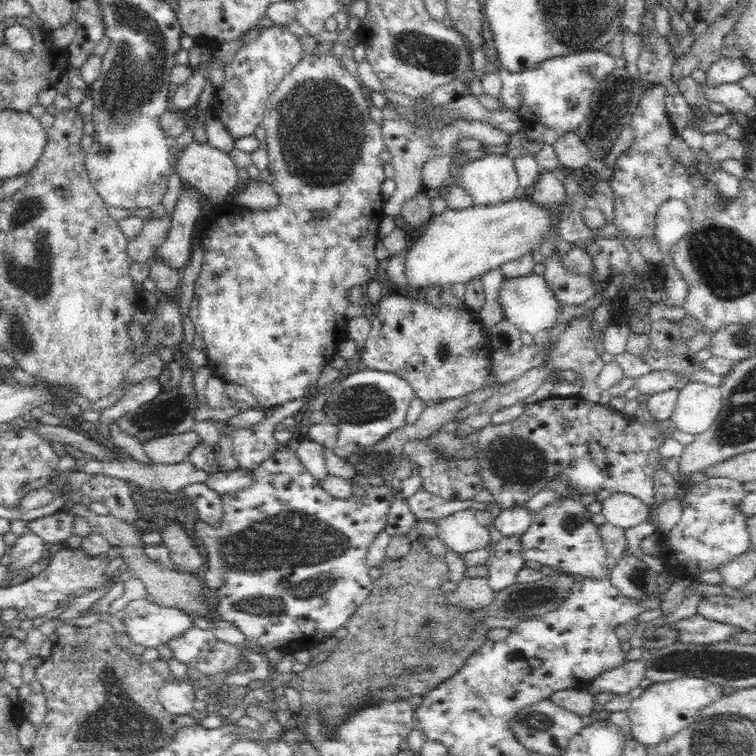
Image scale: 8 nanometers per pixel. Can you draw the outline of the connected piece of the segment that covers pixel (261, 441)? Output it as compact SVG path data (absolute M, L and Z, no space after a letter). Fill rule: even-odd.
M308 398L296 399L286 405L280 405L277 408L270 409L266 417L264 417L260 422L252 424L252 426L236 426L231 424L229 420L216 422L216 428L222 439L228 439L228 445L230 445L230 451L236 459L236 469L242 469L252 472L254 469L258 468L259 464L262 464L264 460L270 458L276 451L284 448L283 444L280 444L274 439L274 430L276 424L280 424L284 418L289 415L294 415L298 410L301 410L303 405L309 402Z

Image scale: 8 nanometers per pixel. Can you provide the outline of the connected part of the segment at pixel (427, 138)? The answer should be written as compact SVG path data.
M385 106L381 110L383 112L383 123L381 131L384 141L384 148L390 152L391 163L395 168L395 191L393 195L384 203L383 211L385 215L398 217L401 216L402 204L408 198L412 198L420 188L423 188L421 172L424 162L428 157L434 155L452 154L453 147L459 139L463 137L474 138L479 140L481 144L486 146L498 146L499 144L507 144L511 139L511 135L496 126L492 126L488 122L482 121L466 121L464 119L457 120L455 123L447 127L422 127L419 120L416 119L417 125L398 114L395 110Z

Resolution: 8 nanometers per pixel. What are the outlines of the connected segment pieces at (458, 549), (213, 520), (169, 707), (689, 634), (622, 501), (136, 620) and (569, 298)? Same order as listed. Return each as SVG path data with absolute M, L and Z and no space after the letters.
M462 510L455 514L434 520L436 534L448 550L464 555L473 550L489 548L490 532L480 525L470 510Z
M194 482L183 487L179 492L196 500L199 515L198 517L206 524L215 526L222 520L224 510L222 510L222 497L218 492L214 492L205 482Z
M171 678L158 689L157 699L169 714L187 715L194 709L195 688L182 678Z
M692 615L662 627L676 629L678 633L676 641L684 644L716 644L728 640L734 632L740 632L738 627L708 620L700 615Z
M612 492L602 501L602 514L606 520L619 529L627 529L642 524L649 518L650 506L632 494Z
M149 598L130 600L120 612L126 634L144 649L166 645L170 638L194 626L193 616L175 608L158 606Z
M556 253L544 260L544 273L542 274L546 285L553 293L559 311L566 306L579 306L590 301L595 296L593 282L586 275L569 274L561 264L560 254Z

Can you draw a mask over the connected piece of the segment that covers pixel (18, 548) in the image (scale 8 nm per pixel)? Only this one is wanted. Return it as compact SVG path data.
M28 531L26 534L19 536L15 544L10 547L8 552L8 564L6 569L12 574L16 574L10 584L15 585L30 577L29 568L34 562L41 562L46 559L48 553L45 550L45 542Z

